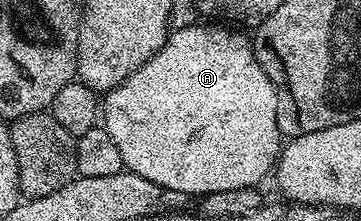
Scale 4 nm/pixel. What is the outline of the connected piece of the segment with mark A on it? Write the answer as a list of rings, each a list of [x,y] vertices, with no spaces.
[[[200,23],[193,27],[168,32],[167,41],[159,48],[157,55],[153,55],[145,64],[137,67],[137,71],[128,75],[118,87],[106,90],[101,101],[101,125],[107,130],[109,139],[113,139],[117,151],[121,151],[126,172],[136,173],[145,179],[153,179],[153,183],[161,183],[161,187],[169,187],[173,191],[202,195],[213,191],[233,191],[237,187],[256,187],[260,184],[259,181],[269,177],[272,170],[276,168],[281,152],[281,134],[277,127],[277,91],[269,75],[265,75],[261,63],[257,63],[255,52],[251,50],[250,40],[234,31],[239,32],[219,23]]]

